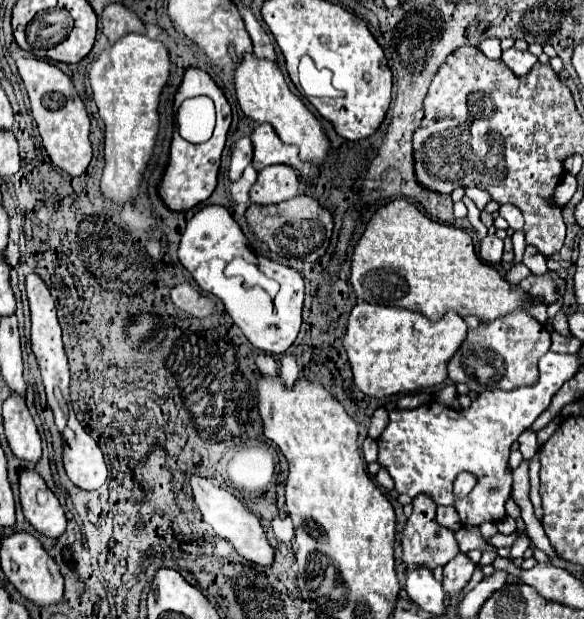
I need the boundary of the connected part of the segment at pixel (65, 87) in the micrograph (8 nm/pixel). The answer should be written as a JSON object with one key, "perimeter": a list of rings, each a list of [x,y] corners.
{"perimeter":[[[20,57],[16,61],[18,73],[26,85],[30,105],[32,105],[32,115],[38,123],[38,131],[44,141],[44,149],[50,155],[52,163],[66,171],[68,175],[76,177],[86,171],[86,167],[92,161],[92,145],[90,145],[90,119],[86,113],[86,107],[74,89],[72,81],[68,75],[64,75],[56,65],[42,61],[42,59],[24,59]]]}

